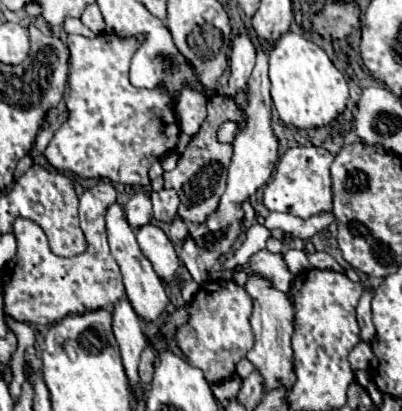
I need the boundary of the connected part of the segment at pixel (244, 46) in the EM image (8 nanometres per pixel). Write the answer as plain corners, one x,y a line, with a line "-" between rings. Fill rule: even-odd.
247,29
239,33
237,39
233,39
231,45
231,57
229,57
229,83
225,89
219,89
219,93
237,93
239,89
247,93
247,79
255,67
255,47
249,41

